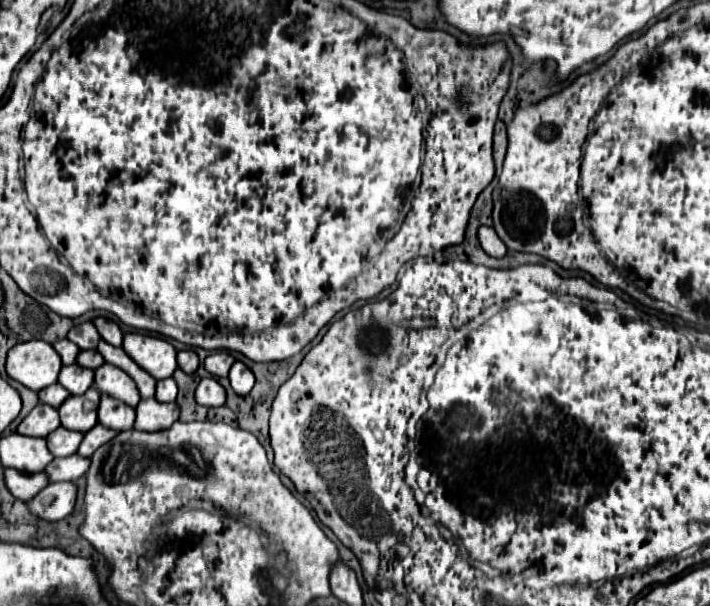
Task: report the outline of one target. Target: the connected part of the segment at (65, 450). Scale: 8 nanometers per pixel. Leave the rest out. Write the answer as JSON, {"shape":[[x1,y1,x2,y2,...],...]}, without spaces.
{"shape":[[64,426,56,428,54,432,50,432,46,436,48,440,48,448,54,456,70,456,70,454,76,454,80,442,82,442,84,434,78,434,78,432,72,432,72,430,66,430]]}

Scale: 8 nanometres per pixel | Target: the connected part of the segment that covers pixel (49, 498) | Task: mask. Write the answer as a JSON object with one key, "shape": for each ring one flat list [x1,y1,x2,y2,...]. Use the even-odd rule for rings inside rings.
{"shape":[[74,482,48,484,42,492,38,492,28,502,28,506,30,506,32,514,54,522,54,520,66,518,74,510,76,494,78,494,78,488]]}

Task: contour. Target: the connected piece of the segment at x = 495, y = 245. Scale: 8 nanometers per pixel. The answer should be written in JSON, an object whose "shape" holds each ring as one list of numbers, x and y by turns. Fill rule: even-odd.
{"shape":[[482,226,482,228,478,230,478,238,480,238,480,244,482,244,482,248,484,248,484,252,486,252,488,256,504,258,506,246,504,246,504,242,498,238,498,234,494,232,494,228]]}

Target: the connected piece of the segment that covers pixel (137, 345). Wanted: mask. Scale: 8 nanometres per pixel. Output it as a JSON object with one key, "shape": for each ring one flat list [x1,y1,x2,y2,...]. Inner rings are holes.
{"shape":[[126,334,122,348,156,380,170,378,176,366,176,350,170,342,148,334]]}

